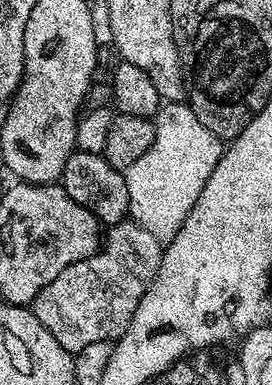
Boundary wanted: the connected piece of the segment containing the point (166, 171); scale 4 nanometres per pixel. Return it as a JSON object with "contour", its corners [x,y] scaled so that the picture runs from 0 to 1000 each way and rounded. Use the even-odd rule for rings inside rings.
{"contour":[[[688,262],[603,265],[566,299],[574,343],[566,348],[566,374],[551,374],[540,390],[478,436],[452,444],[463,468],[463,499],[478,499],[478,540],[471,553],[482,574],[522,582],[551,613],[566,613],[596,634],[614,634],[640,613],[654,613],[654,592],[699,561],[699,540],[713,540],[713,519],[757,488],[757,468],[772,468],[772,447],[801,436],[801,416],[824,403],[827,382],[816,361],[787,353],[728,301],[713,301],[702,275]]]}

